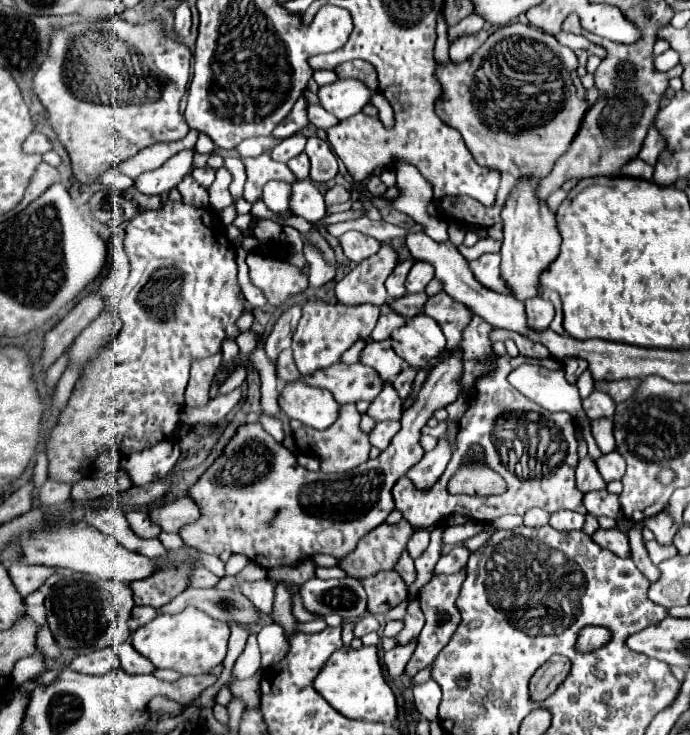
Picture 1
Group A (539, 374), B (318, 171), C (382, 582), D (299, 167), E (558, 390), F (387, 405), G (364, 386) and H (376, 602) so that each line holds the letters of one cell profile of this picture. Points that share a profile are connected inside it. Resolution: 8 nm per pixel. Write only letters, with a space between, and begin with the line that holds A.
A E
B
C H
D
F
G

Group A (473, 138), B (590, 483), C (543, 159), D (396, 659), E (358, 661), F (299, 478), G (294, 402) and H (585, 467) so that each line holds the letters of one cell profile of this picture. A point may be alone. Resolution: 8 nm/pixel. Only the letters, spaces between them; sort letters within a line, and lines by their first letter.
A C
B H
D
E
F
G

